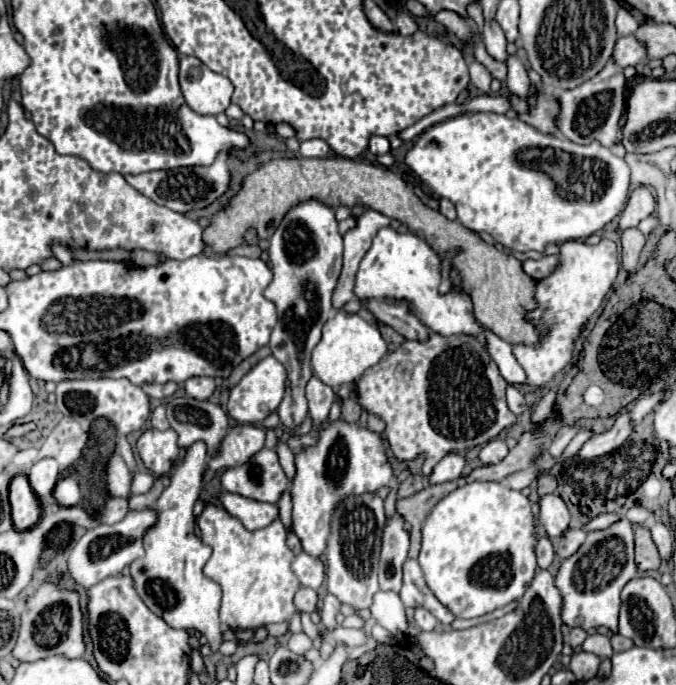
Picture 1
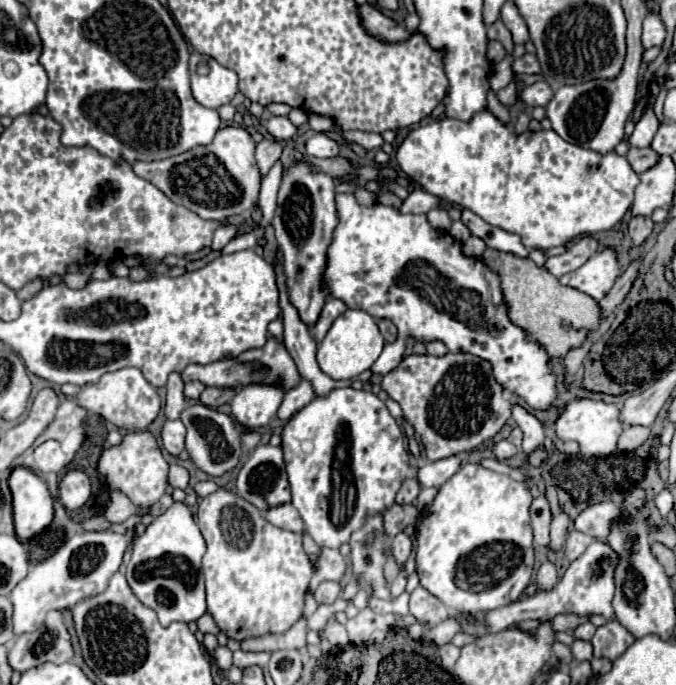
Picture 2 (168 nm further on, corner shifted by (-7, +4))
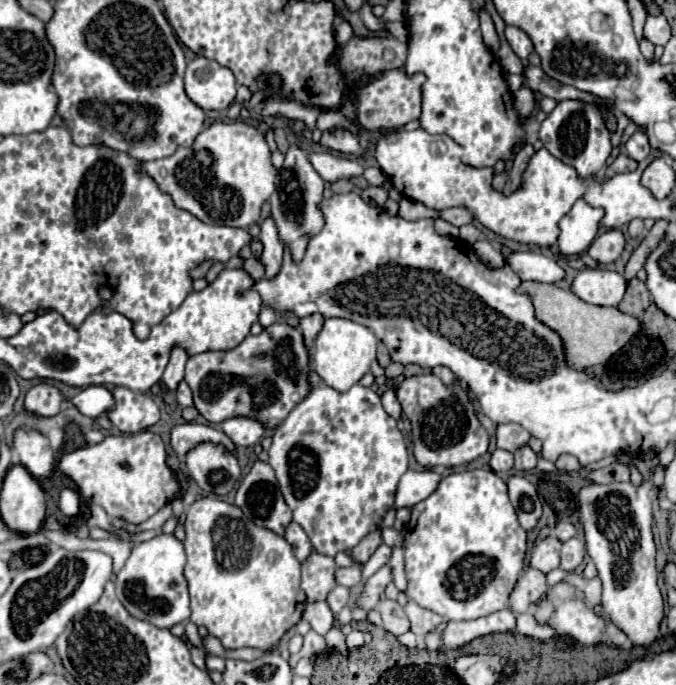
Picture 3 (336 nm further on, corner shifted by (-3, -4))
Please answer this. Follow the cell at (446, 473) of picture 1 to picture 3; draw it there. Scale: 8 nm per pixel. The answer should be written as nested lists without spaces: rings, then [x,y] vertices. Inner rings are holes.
[[[408,470],[400,478],[394,506],[396,508],[416,506],[420,500],[426,500],[432,492],[436,492],[440,480],[442,480],[442,474],[438,474],[436,470],[422,470],[422,472]]]

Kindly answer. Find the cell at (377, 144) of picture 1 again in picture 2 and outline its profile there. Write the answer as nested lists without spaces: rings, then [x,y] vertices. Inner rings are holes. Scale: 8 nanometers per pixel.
[[[348,130],[348,132],[342,132],[342,136],[350,142],[356,142],[360,146],[364,146],[366,150],[378,150],[384,140],[380,134],[372,134],[372,132],[362,132],[362,130]]]

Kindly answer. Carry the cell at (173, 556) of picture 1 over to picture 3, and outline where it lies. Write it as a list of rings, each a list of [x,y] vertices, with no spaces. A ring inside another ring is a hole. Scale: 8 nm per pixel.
[[[162,532],[132,548],[126,564],[116,574],[116,596],[132,616],[152,622],[158,628],[172,628],[178,622],[186,622],[190,618],[190,596],[184,566],[184,544],[174,534]]]

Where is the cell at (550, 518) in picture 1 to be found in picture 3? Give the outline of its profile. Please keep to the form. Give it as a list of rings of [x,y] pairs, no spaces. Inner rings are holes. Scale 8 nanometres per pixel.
[[[550,534],[548,538],[544,538],[534,546],[530,556],[530,566],[548,574],[550,570],[560,566],[560,548],[562,548],[562,542],[554,534]]]

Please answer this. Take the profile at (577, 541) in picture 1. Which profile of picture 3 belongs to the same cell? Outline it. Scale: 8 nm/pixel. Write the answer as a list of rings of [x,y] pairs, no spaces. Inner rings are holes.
[[[578,536],[566,540],[562,544],[562,554],[560,554],[560,568],[562,570],[576,570],[586,556],[586,542]]]

